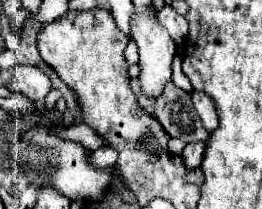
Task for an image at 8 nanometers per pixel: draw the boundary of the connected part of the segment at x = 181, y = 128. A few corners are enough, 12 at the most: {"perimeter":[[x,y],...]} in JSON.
{"perimeter":[[169,83],[153,107],[169,137],[207,143],[189,93]]}

